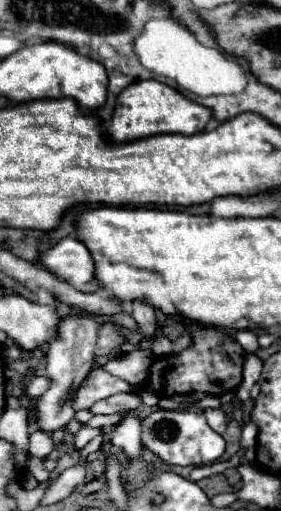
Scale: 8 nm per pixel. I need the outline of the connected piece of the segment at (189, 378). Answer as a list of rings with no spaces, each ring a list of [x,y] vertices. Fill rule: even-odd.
[[[165,325],[163,333],[169,339],[175,339],[183,333],[191,333],[193,343],[185,351],[171,355],[167,359],[161,359],[169,369],[165,371],[167,379],[167,395],[169,393],[211,393],[211,395],[221,395],[223,391],[235,391],[241,383],[241,371],[243,371],[243,361],[245,361],[245,351],[241,345],[237,345],[233,339],[229,339],[225,333],[217,329],[205,329],[205,327],[175,327],[175,325]]]

